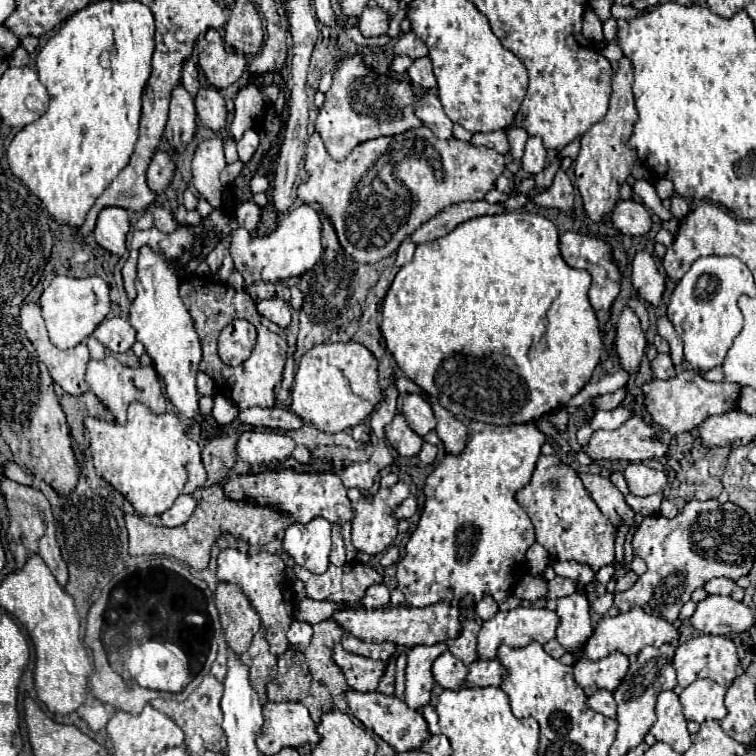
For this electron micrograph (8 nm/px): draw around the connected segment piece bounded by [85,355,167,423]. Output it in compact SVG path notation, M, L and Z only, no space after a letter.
M107 355L101 361L89 359L85 379L87 379L91 391L101 399L101 403L105 403L111 409L111 413L115 415L117 423L125 423L127 407L129 407L131 401L141 401L143 405L147 405L151 411L155 411L159 415L167 411L167 399L163 395L163 387L161 387L159 375L157 375L157 371L153 367L129 369L129 367L121 365L113 355Z

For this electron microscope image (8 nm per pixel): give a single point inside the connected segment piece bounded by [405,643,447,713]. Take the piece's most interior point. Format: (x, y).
(420, 681)

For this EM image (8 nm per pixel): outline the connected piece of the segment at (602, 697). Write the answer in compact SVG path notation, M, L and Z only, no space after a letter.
M599 689L593 695L589 695L587 699L589 707L605 717L615 717L615 701L613 701L613 693L607 689Z

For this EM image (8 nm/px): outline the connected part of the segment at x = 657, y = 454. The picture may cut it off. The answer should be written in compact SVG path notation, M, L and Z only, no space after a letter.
M635 415L627 419L619 429L615 431L595 431L589 445L587 445L587 455L593 461L621 461L621 463L643 463L649 459L661 459L669 455L671 445L659 439L659 433L653 425L645 423L643 417Z

